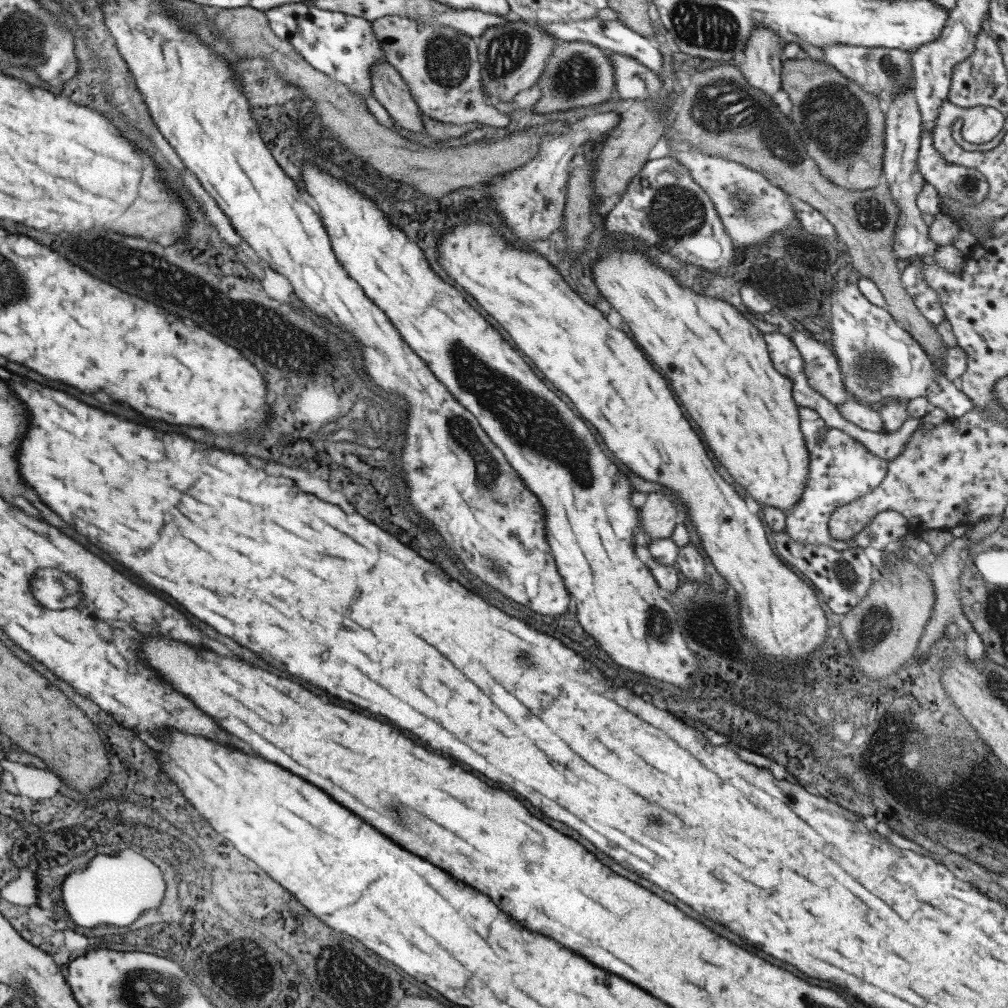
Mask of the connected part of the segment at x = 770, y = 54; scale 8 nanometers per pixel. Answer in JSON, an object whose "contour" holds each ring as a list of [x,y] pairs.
{"contour":[[[755,28],[743,50],[745,60],[739,66],[745,82],[757,88],[773,106],[777,106],[775,96],[781,90],[781,60],[777,58],[777,50],[779,44],[775,34],[767,28]]]}

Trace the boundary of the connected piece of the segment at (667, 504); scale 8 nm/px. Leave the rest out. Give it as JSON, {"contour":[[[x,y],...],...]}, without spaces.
{"contour":[[[647,494],[641,508],[637,508],[639,528],[653,540],[671,538],[671,530],[675,526],[677,508],[667,494]]]}

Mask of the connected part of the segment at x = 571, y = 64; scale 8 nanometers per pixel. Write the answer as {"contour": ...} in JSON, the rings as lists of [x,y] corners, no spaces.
{"contour":[[[571,40],[563,44],[555,44],[551,50],[547,64],[541,72],[541,82],[537,80],[535,84],[539,86],[539,100],[529,108],[533,116],[541,114],[565,114],[565,112],[575,112],[579,108],[591,108],[591,106],[601,106],[611,102],[613,88],[615,88],[615,68],[609,52],[601,50],[599,46],[591,42],[581,42],[581,40]]]}

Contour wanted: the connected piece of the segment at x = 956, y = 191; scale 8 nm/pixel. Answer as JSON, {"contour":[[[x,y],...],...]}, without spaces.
{"contour":[[[921,134],[917,168],[929,186],[961,202],[981,202],[989,192],[989,184],[977,170],[943,164],[941,154],[933,148],[933,138],[927,134]]]}

